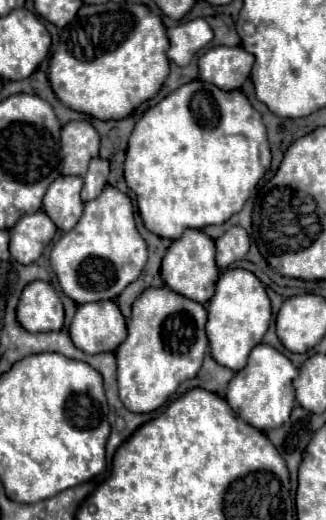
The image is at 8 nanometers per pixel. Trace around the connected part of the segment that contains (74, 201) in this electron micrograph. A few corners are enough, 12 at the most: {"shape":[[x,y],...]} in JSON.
{"shape":[[60,175],[44,213],[60,231],[82,217],[82,177]]}

